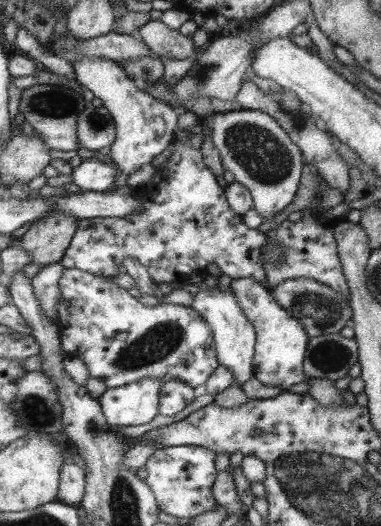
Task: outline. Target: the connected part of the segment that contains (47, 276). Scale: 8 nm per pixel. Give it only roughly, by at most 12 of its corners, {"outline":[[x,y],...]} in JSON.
{"outline":[[61,263],[42,267],[32,278],[43,310],[57,317],[58,278]]}

